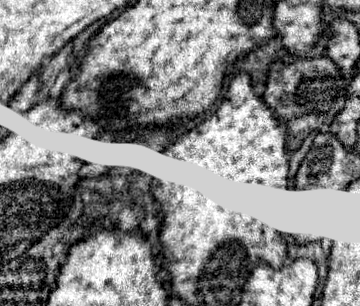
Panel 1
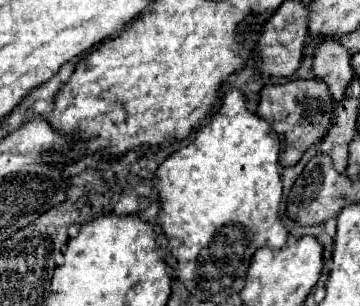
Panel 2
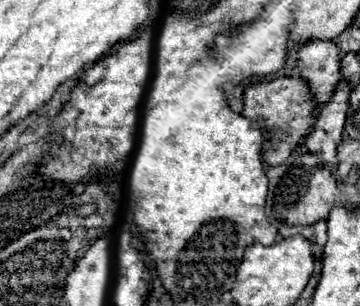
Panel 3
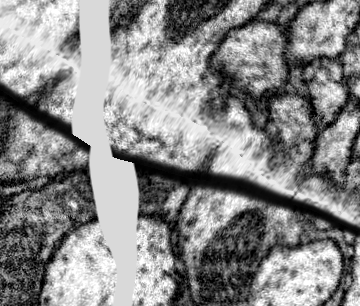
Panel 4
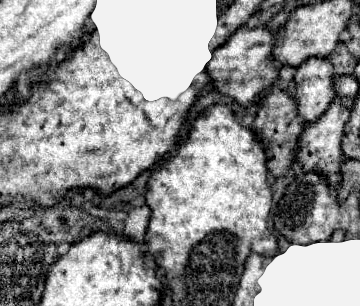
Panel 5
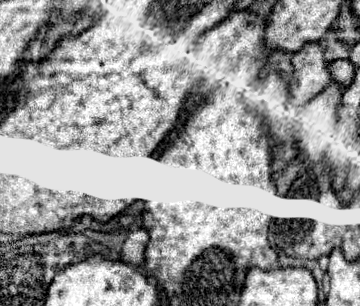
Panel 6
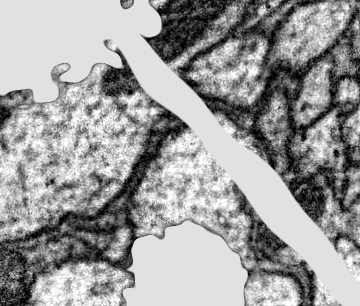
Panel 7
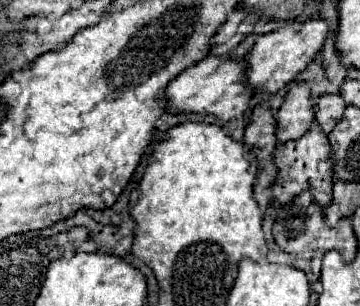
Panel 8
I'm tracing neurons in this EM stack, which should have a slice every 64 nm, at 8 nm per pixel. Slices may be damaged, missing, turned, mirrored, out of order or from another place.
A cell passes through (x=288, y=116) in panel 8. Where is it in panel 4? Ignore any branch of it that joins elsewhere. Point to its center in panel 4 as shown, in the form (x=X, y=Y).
(x=327, y=84)

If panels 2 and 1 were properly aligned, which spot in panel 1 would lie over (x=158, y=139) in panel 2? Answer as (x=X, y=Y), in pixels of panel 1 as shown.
(x=161, y=129)

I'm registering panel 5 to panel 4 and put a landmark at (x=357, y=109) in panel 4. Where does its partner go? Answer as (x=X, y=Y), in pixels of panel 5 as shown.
(x=350, y=100)

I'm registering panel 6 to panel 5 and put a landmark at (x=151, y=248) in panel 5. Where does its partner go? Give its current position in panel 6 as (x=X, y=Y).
(x=153, y=262)

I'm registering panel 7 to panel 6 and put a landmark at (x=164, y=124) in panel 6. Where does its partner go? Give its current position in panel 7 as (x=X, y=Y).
(x=141, y=152)

